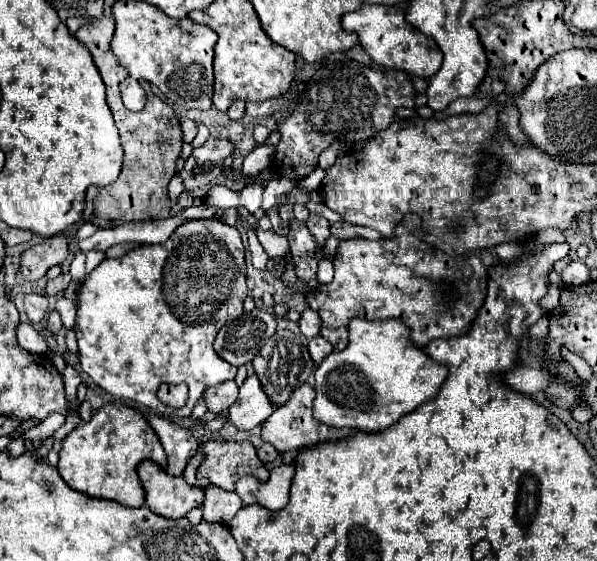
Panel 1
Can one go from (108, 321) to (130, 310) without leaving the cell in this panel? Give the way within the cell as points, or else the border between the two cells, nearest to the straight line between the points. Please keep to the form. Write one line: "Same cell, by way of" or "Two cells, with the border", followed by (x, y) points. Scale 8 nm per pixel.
Same cell, by way of (119, 310)

